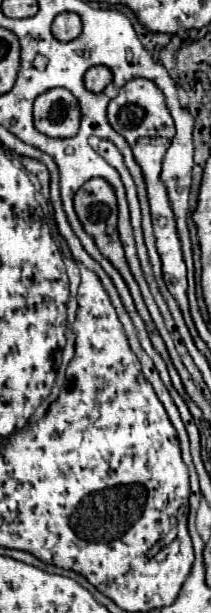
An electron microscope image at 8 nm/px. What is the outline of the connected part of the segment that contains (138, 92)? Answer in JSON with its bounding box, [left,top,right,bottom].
[107,78,175,200]

